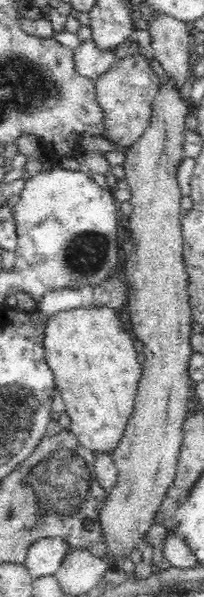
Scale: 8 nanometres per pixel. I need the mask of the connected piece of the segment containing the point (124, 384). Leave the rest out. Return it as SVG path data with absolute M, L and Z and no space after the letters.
M103 307L93 312L82 308L59 312L50 320L44 341L58 392L71 418L70 431L82 447L94 454L114 454L135 412L143 374L134 338L122 326L117 312Z

